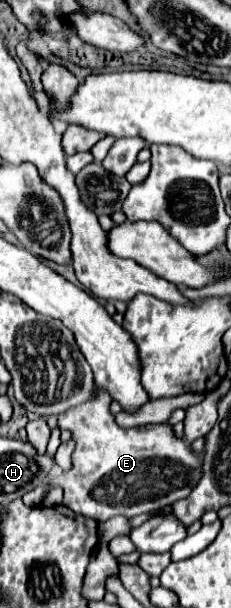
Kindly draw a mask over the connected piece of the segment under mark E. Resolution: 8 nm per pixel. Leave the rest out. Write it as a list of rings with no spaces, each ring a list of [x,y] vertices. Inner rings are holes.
[[[96,387],[96,397],[68,413],[58,415],[60,429],[72,431],[76,451],[72,453],[72,469],[50,477],[48,485],[36,487],[22,497],[26,506],[38,506],[44,495],[54,487],[64,489],[64,501],[68,509],[78,515],[108,521],[116,515],[136,517],[140,513],[156,511],[168,503],[188,497],[192,487],[202,475],[200,457],[196,457],[184,439],[176,439],[168,423],[142,425],[122,429],[116,425],[110,413],[113,399],[104,389]]]

